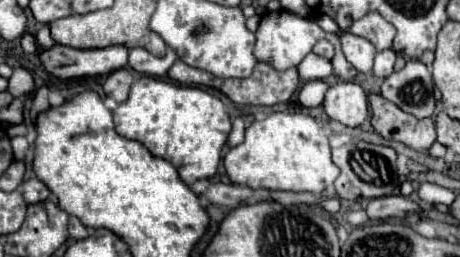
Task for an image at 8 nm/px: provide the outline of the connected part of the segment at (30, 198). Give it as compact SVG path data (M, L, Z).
M31 177L27 179L23 185L21 185L21 191L23 191L23 197L25 197L25 203L39 203L39 201L45 201L49 197L49 189L43 181L39 181L37 177Z

